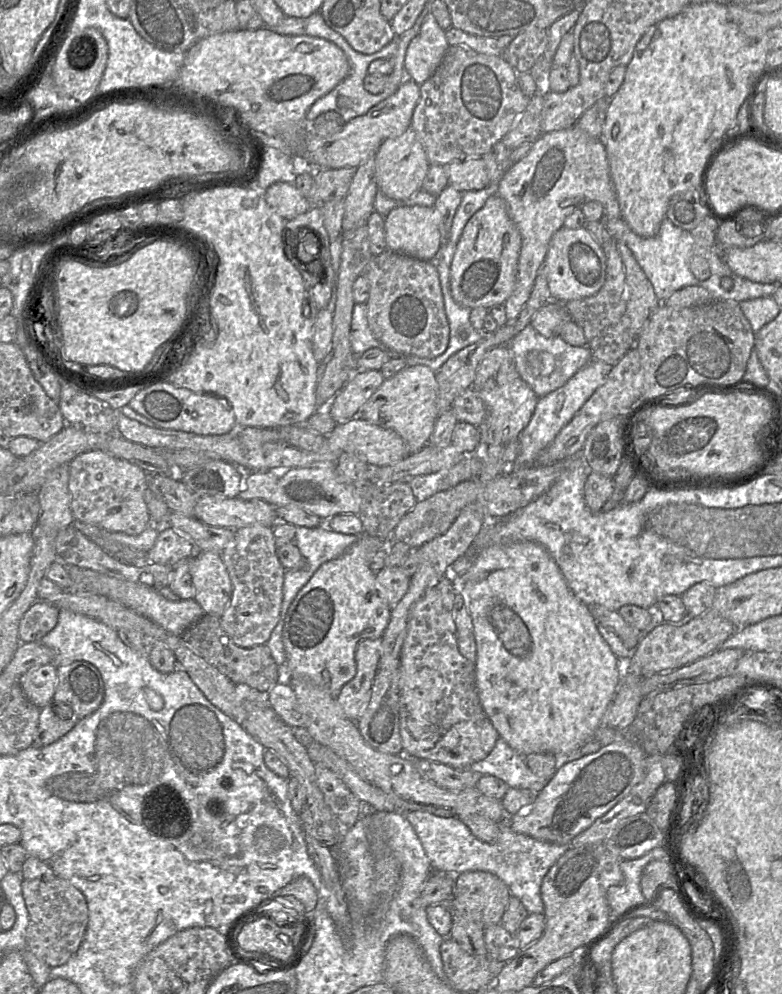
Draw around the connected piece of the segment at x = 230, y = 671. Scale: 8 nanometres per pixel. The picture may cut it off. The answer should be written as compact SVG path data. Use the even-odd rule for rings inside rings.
M205 614L182 635L192 651L217 668L235 684L246 684L260 692L267 692L277 682L289 683L291 676L286 666L278 666L267 645L242 648L236 645L221 626L221 617Z

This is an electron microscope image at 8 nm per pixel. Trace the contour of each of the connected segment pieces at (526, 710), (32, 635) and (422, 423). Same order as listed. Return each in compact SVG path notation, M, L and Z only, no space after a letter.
M514 541L506 544L490 545L476 556L469 570L465 574L463 574L462 577L460 577L459 588L465 590L470 597L470 613L473 625L473 635L476 642L476 659L474 664L475 664L476 689L478 697L485 714L487 715L487 717L497 730L499 737L502 737L516 752L518 752L522 756L527 756L532 753L542 753L542 752L550 752L553 755L556 755L557 753L569 753L575 750L576 748L580 747L581 745L585 744L587 741L595 741L593 740L593 735L595 731L602 725L604 714L607 711L609 705L611 704L619 688L622 679L623 661L621 661L613 653L610 646L604 640L604 638L602 637L597 628L597 623L592 614L590 613L588 606L585 603L583 603L579 598L577 598L573 593L573 591L569 588L566 579L562 574L559 566L557 565L554 558L550 555L550 553L546 550L546 548L541 544L533 541Z
M46 600L36 601L23 615L19 624L21 643L36 642L54 629L59 608Z
M425 365L408 366L383 381L361 407L359 417L398 433L405 441L410 454L414 454L428 444L439 417L436 406L437 393L438 385L433 370Z

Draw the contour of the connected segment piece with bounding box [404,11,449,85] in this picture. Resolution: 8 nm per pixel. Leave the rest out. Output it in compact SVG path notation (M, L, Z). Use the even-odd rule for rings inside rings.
M429 11L407 47L404 58L406 77L419 85L424 83L434 73L448 47L445 30Z

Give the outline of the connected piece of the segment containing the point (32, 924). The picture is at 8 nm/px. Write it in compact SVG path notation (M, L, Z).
M22 880L22 894L29 914L26 928L27 950L50 967L66 963L80 947L88 923L88 907L83 893L68 880Z

